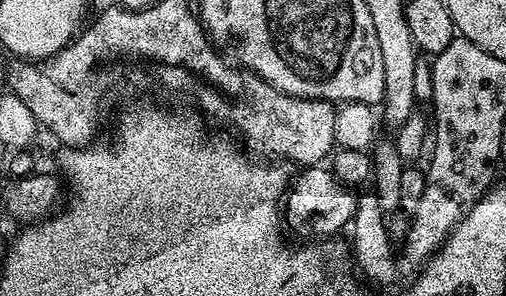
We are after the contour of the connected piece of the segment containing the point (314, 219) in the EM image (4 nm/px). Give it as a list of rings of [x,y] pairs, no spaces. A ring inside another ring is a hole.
[[[309,166],[300,173],[293,178],[284,199],[284,221],[289,230],[291,227],[306,237],[304,239],[314,239],[310,237],[328,237],[353,222],[359,196],[349,186],[343,185],[331,168]]]

